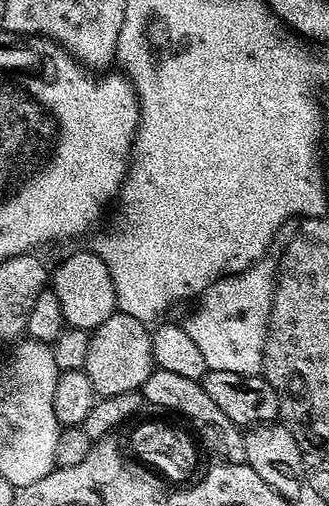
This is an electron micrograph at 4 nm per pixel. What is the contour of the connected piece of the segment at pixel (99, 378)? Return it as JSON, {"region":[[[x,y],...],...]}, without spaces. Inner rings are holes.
{"region":[[[116,312],[109,316],[109,320],[105,320],[105,324],[90,331],[90,336],[89,352],[85,356],[83,369],[87,371],[89,380],[93,380],[96,395],[99,398],[108,398],[109,396],[117,396],[121,392],[142,391],[145,380],[149,380],[149,376],[157,368],[153,360],[153,344],[148,323],[137,320],[128,314]]]}

